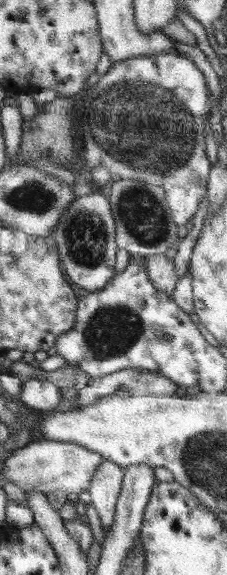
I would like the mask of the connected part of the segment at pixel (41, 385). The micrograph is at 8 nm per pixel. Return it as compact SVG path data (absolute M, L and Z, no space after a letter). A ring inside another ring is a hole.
M30 379L25 381L18 395L28 408L47 410L63 405L62 389L48 380Z

